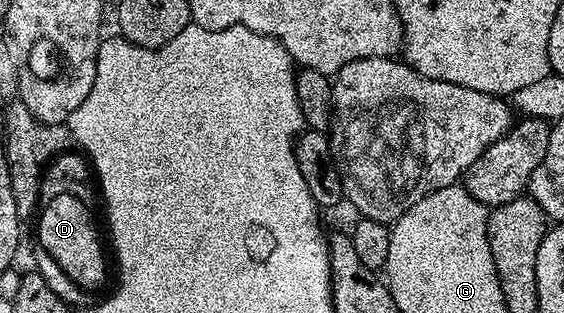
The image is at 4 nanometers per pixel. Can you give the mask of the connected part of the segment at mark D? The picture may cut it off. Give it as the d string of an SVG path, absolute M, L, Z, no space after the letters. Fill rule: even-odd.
M57 196L43 202L37 214L37 242L59 265L59 270L71 282L79 286L99 286L107 278L107 258L103 255L103 242L94 226L92 207L77 196Z

